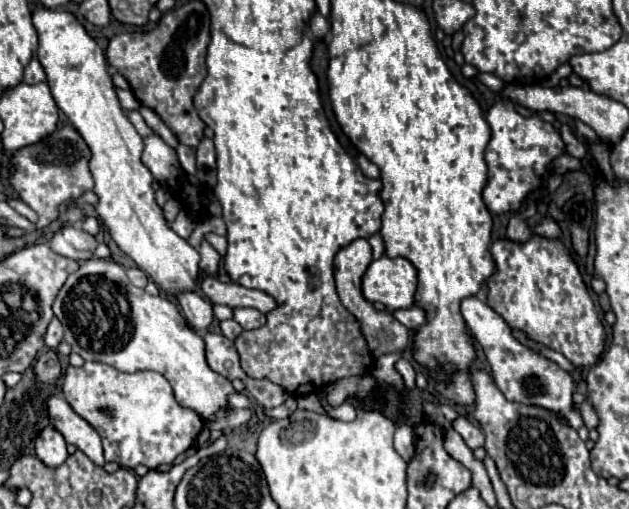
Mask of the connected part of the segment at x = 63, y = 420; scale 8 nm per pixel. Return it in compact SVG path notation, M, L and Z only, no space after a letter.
M52 395L48 399L48 411L52 417L52 425L60 429L64 439L72 445L76 445L80 451L84 451L96 465L104 465L104 453L102 453L102 441L96 429L82 419L64 399Z

